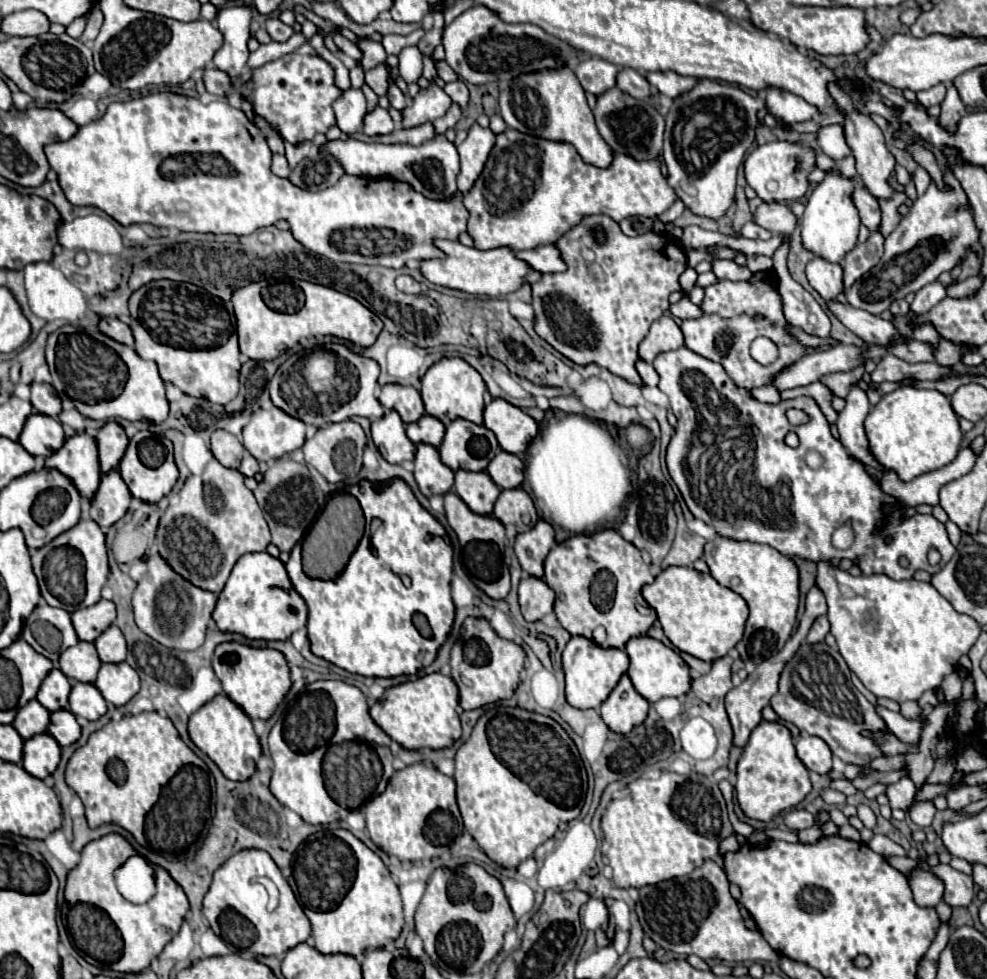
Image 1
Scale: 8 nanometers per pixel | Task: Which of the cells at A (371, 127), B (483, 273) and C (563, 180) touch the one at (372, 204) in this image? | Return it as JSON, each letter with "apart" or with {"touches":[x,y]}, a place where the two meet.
{"A":"apart","B":{"touches":[439,249]},"C":{"touches":[467,211]}}

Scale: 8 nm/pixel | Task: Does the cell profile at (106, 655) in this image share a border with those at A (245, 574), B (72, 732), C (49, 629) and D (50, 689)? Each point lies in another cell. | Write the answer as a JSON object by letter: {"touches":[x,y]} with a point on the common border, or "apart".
{"A":"apart","B":"apart","C":"apart","D":"apart"}

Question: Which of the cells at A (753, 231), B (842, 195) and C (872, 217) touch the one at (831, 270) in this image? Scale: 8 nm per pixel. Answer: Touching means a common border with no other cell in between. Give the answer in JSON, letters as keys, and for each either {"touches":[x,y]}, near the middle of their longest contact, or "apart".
{"A":"apart","B":{"touches":[827,260]},"C":"apart"}

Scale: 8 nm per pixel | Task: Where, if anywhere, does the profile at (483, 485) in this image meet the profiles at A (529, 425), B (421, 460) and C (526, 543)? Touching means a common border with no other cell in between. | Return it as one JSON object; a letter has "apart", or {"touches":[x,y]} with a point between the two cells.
{"A":"apart","B":{"touches":[454,480]},"C":"apart"}

